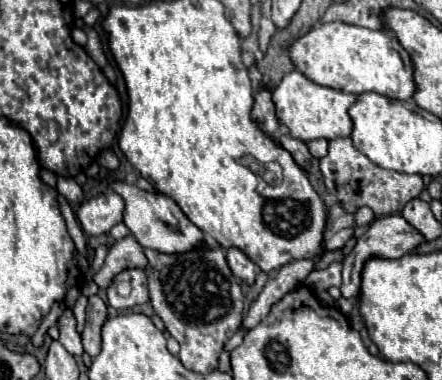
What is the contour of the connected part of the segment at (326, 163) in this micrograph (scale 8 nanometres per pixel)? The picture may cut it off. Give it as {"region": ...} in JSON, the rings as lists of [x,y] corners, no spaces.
{"region":[[[349,138],[329,140],[327,156],[319,160],[319,170],[323,174],[325,188],[337,198],[339,206],[351,214],[355,214],[357,208],[361,206],[369,206],[377,218],[399,214],[403,206],[409,200],[417,198],[425,188],[423,178],[419,174],[399,174],[399,172],[379,168],[363,152],[359,152]]]}

